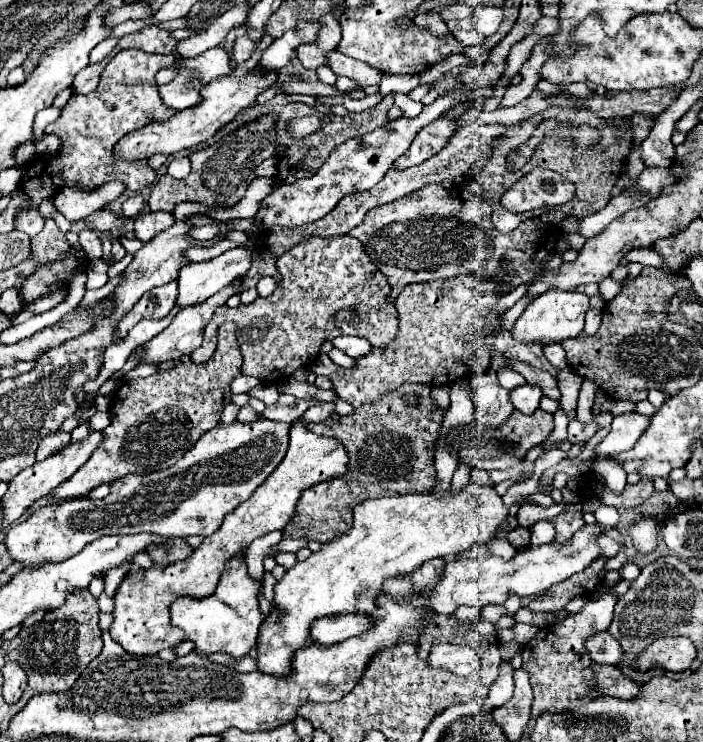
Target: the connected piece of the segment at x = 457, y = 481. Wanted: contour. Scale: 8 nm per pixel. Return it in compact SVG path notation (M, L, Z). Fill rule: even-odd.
M460 465L452 477L452 491L460 493L464 489L464 485L470 483L470 467L468 465Z

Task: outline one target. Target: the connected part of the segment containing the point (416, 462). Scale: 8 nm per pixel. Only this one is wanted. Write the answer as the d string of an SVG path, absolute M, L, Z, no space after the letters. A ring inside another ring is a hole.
M404 383L374 405L358 407L340 421L328 419L322 423L308 423L312 431L340 439L350 453L350 465L344 477L318 483L302 493L294 517L300 519L300 537L330 543L352 529L352 509L358 503L376 497L430 493L436 481L432 449L442 425L442 415L444 411L438 411L430 399L430 387ZM406 393L416 393L418 403L408 405L404 401Z

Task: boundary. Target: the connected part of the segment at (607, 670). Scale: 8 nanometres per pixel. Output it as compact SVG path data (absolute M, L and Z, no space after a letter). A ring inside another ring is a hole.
M596 665L596 683L600 693L620 699L634 699L644 685L634 683L626 673L614 665Z

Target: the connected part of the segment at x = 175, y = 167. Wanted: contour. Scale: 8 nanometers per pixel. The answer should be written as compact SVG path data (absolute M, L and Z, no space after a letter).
M180 157L180 159L172 159L168 163L168 175L176 177L176 179L184 179L190 173L190 159L188 157Z

